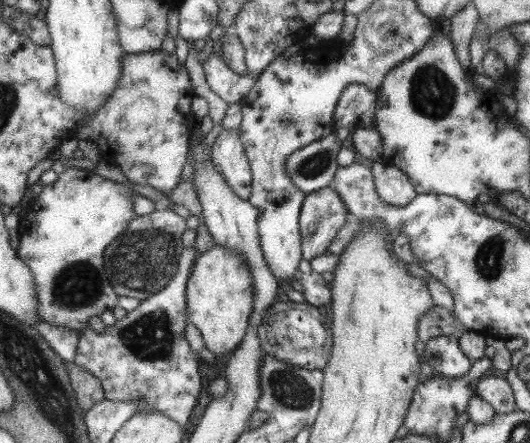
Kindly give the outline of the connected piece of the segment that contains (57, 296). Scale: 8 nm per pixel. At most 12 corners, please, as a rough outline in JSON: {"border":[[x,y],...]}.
{"border":[[58,168],[19,218],[44,323],[117,306],[103,251],[134,193]]}

